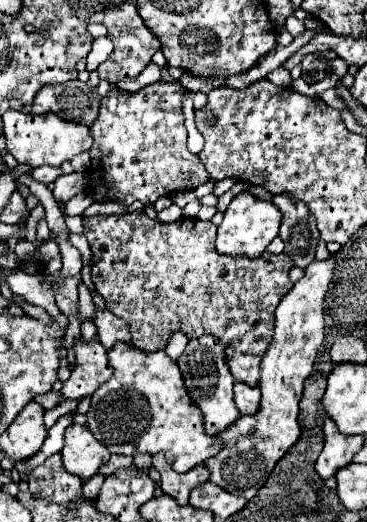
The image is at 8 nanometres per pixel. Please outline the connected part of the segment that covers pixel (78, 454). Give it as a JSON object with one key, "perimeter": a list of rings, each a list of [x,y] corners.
{"perimeter":[[[72,424],[66,428],[66,442],[62,448],[62,462],[68,472],[74,472],[82,480],[94,476],[98,468],[108,462],[110,452],[104,448],[86,426]]]}

